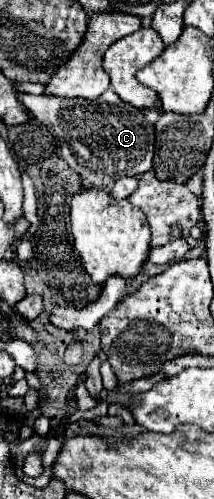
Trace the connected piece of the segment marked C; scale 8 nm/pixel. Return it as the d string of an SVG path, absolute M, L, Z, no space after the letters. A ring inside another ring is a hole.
M106 90L94 102L84 100L84 98L52 98L52 96L44 96L44 94L32 96L32 94L24 94L24 92L18 92L18 98L20 98L20 104L28 110L32 120L36 120L38 124L44 124L48 128L58 128L60 126L58 142L60 142L60 148L62 148L62 156L68 162L68 166L86 184L90 184L94 188L100 188L100 190L110 190L118 178L138 176L138 174L152 168L154 126L150 122L146 122L144 114L138 108L128 106L126 102L122 102L116 92Z

